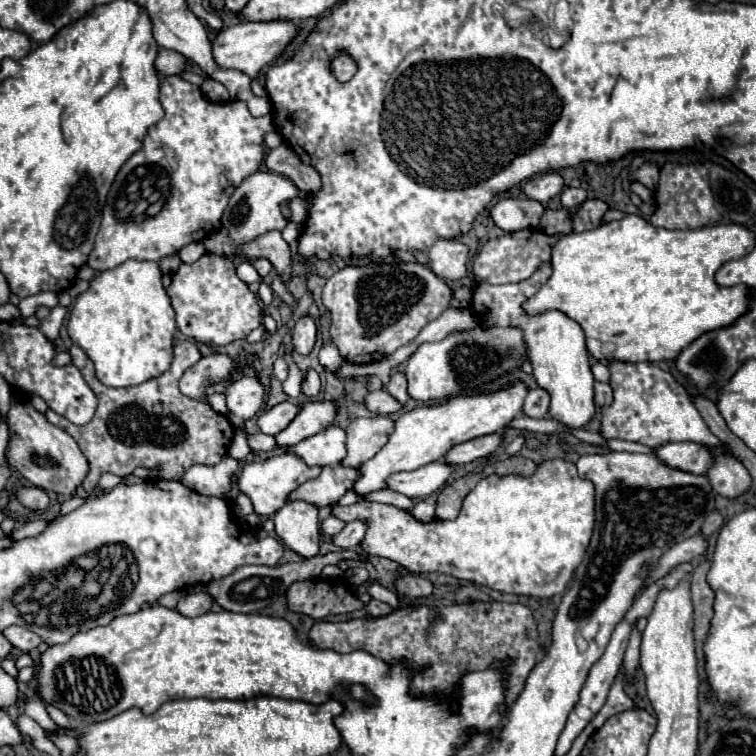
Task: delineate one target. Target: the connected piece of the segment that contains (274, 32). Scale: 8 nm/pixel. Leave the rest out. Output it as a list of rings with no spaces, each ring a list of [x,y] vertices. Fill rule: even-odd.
[[[241,21],[237,25],[231,25],[215,33],[215,37],[211,39],[211,49],[215,63],[221,69],[237,69],[255,79],[263,67],[271,65],[281,55],[281,51],[295,35],[297,35],[297,25],[291,21],[265,21],[265,23]]]

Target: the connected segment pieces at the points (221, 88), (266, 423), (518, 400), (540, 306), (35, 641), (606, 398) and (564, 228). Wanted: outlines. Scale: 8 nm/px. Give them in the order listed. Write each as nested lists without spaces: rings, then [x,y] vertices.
[[[205,79],[205,83],[201,85],[201,91],[213,101],[213,103],[225,103],[229,101],[229,91],[223,83],[215,81],[215,79]]]
[[[285,401],[285,403],[279,403],[279,405],[271,407],[269,411],[265,411],[259,417],[257,425],[259,425],[261,433],[277,435],[279,431],[283,431],[295,419],[297,413],[299,413],[299,407],[293,405],[293,403],[289,403],[289,401]]]
[[[515,383],[513,387],[479,395],[479,397],[453,397],[443,405],[437,407],[417,407],[413,411],[403,413],[395,421],[395,429],[387,441],[387,445],[369,461],[365,461],[359,467],[359,479],[355,479],[355,485],[351,487],[353,493],[359,497],[365,497],[373,491],[387,489],[387,477],[399,471],[415,471],[427,463],[439,461],[447,455],[447,449],[465,443],[469,439],[495,433],[503,427],[507,427],[523,407],[523,399],[527,395],[527,389],[523,383]]]
[[[625,215],[621,221],[611,221],[607,225],[601,225],[599,229],[561,237],[553,247],[553,261],[551,261],[553,273],[551,273],[551,277],[547,279],[545,285],[539,287],[539,291],[531,299],[527,299],[523,303],[523,309],[529,317],[547,313],[551,309],[565,313],[569,319],[573,319],[575,323],[581,325],[581,329],[585,333],[585,339],[587,339],[587,351],[601,363],[609,363],[609,361],[631,361],[631,363],[647,361],[647,363],[655,363],[655,361],[665,361],[665,359],[673,361],[679,355],[679,351],[683,347],[687,347],[693,339],[697,339],[701,333],[711,331],[711,329],[719,329],[719,327],[727,327],[739,315],[743,315],[747,311],[747,289],[743,285],[739,285],[739,287],[719,287],[713,281],[713,275],[725,261],[741,259],[753,247],[755,247],[755,235],[751,231],[747,231],[743,225],[729,223],[729,225],[715,225],[715,227],[703,227],[703,229],[693,229],[693,231],[669,231],[669,229],[653,227],[649,221],[645,221],[639,215]]]
[[[17,625],[7,627],[7,629],[3,631],[3,635],[11,641],[13,647],[17,647],[17,649],[21,649],[21,651],[25,651],[25,653],[31,651],[31,649],[35,649],[35,647],[41,643],[41,637],[39,637],[37,633],[29,631],[29,629],[25,629],[25,627],[17,627]]]
[[[595,383],[595,403],[597,405],[611,405],[611,397],[613,397],[613,393],[611,393],[611,387],[609,387],[609,383]]]
[[[547,209],[541,217],[541,229],[549,235],[553,233],[569,233],[571,231],[571,211],[567,209]]]

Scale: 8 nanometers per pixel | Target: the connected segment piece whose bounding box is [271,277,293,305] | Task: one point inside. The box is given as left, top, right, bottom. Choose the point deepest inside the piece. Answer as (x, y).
(278, 286)

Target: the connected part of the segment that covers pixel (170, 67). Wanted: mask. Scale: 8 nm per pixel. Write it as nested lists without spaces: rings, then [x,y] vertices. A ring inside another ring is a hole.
[[[159,49],[157,53],[157,59],[155,59],[155,69],[161,77],[167,77],[167,75],[179,75],[187,69],[187,57],[183,57],[181,53],[175,53],[175,51],[169,51],[169,49]]]

